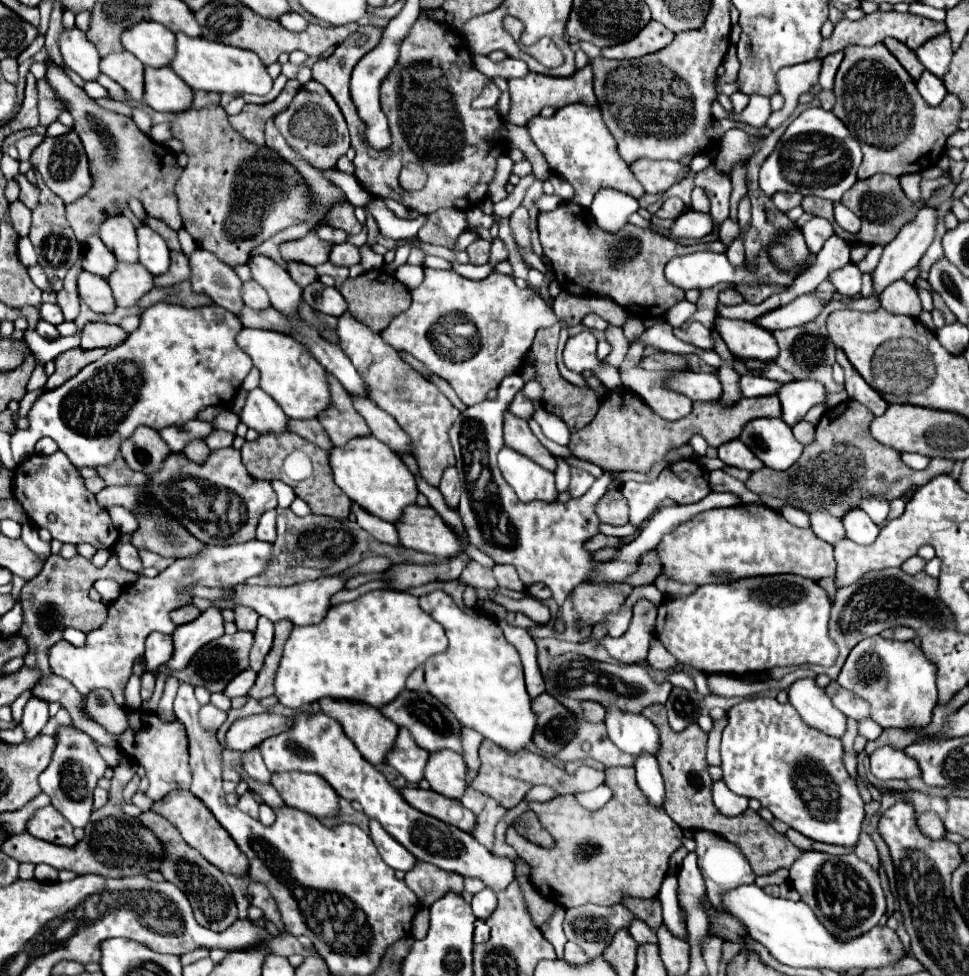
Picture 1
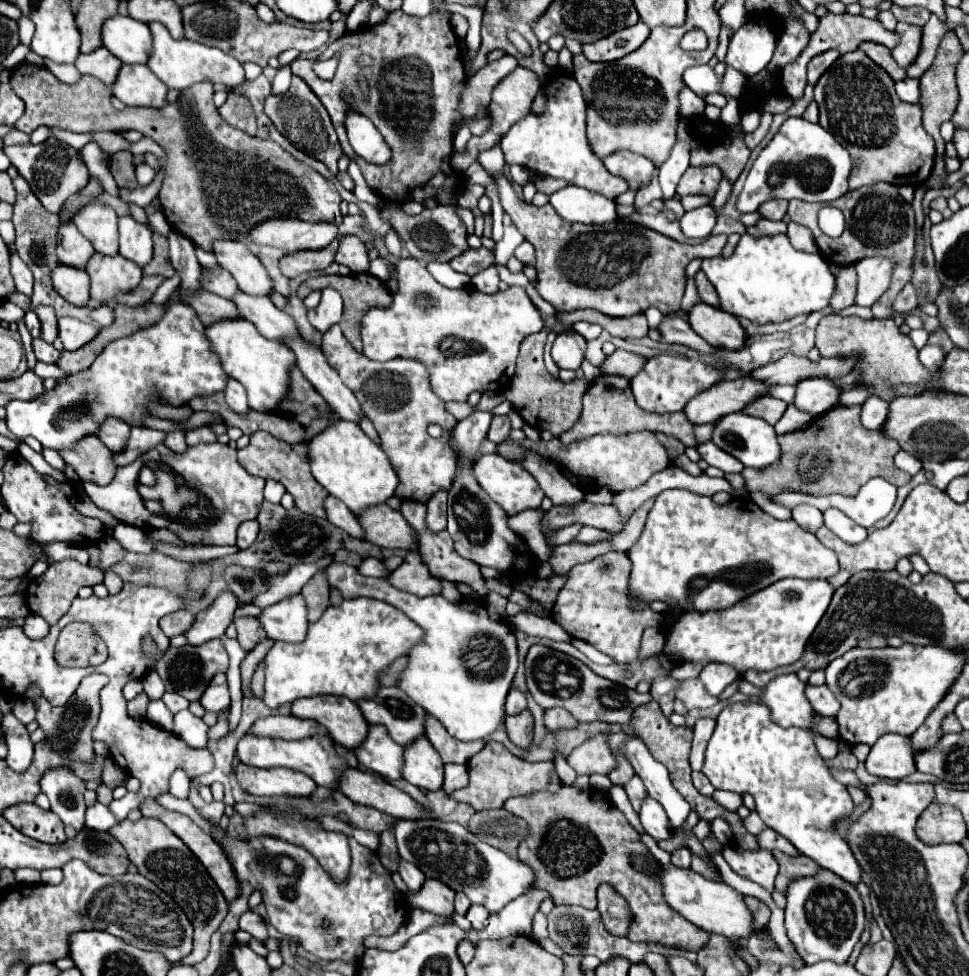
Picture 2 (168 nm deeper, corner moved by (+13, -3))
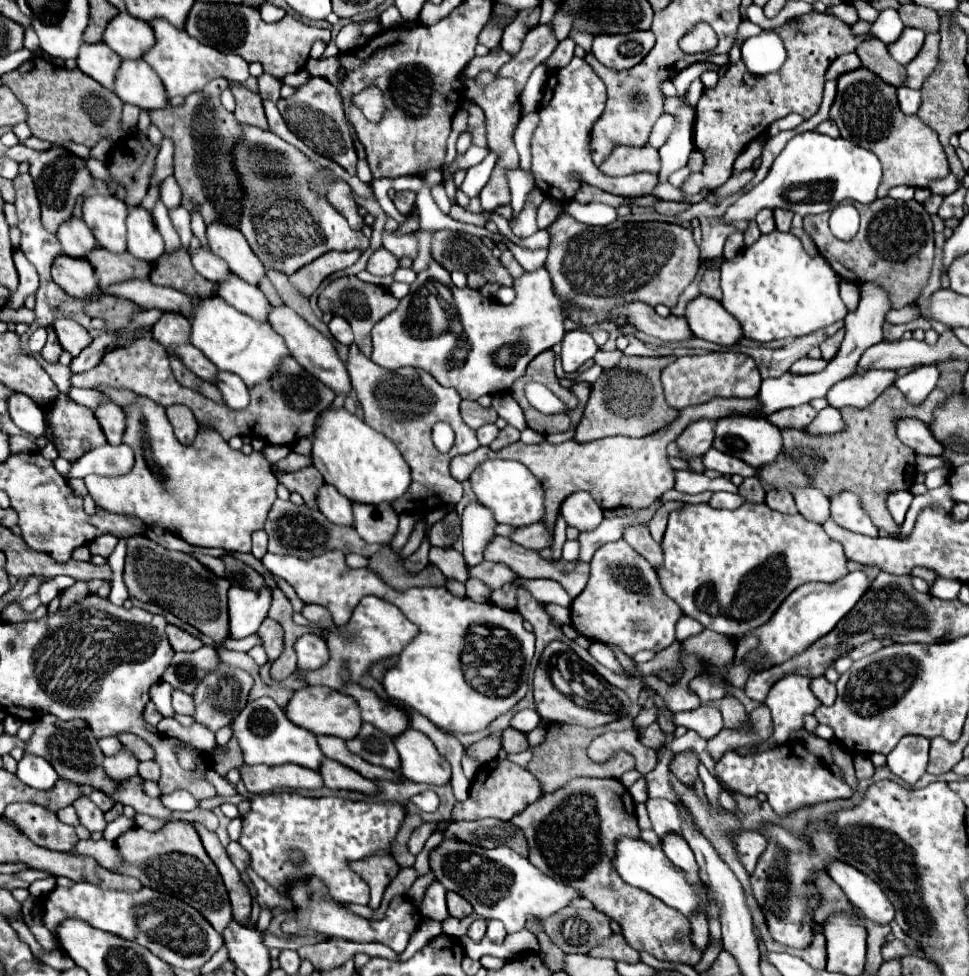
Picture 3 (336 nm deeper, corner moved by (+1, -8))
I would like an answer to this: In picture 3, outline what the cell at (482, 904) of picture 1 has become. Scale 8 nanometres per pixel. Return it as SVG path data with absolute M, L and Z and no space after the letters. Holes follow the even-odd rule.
M491 920L491 922L487 924L487 938L489 938L491 942L501 944L501 942L505 940L505 936L507 936L507 932L505 932L505 928L503 928L503 924L501 924L499 920Z

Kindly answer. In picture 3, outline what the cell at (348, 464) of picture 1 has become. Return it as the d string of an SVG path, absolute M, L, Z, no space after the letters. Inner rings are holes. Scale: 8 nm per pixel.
M327 408L319 414L313 432L313 466L323 474L323 480L327 484L333 484L343 496L361 504L393 502L395 498L403 496L403 492L407 492L411 484L409 466L403 460L403 456L397 452L395 444L387 436L367 426L359 416L347 412L345 408Z

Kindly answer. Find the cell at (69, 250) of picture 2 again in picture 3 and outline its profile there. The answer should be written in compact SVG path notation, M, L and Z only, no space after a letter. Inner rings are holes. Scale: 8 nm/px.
M71 216L67 222L59 226L57 238L63 246L63 252L73 258L85 258L87 252L97 248L97 240L93 232L87 228L87 224L81 218Z

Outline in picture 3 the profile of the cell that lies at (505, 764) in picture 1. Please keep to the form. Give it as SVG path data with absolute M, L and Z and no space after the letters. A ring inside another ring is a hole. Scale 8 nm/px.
M493 760L489 766L483 766L477 774L477 778L471 784L469 790L469 798L465 802L457 802L453 808L453 816L447 822L441 822L435 826L433 832L447 828L451 822L459 822L459 820L481 820L481 818L497 818L497 820L511 820L513 816L517 816L519 812L523 812L523 808L527 808L529 804L533 804L533 800L537 800L541 796L541 786L539 780L525 768L509 762L509 760Z

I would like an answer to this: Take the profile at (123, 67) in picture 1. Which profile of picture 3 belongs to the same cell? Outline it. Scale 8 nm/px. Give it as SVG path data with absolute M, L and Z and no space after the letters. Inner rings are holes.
M103 42L99 44L81 44L79 56L77 56L77 66L103 84L105 88L113 88L115 82L115 72L121 66L121 58Z

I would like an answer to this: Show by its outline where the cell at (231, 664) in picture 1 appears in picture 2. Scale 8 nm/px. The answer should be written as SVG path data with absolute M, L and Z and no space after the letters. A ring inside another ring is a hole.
M211 639L203 645L185 645L179 649L169 649L165 659L157 665L157 673L165 683L167 691L175 691L189 701L199 701L207 685L217 673L225 673L229 669L229 655L221 643L221 639Z

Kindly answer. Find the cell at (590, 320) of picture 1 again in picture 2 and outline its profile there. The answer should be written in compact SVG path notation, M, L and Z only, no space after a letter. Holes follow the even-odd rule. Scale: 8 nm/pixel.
M575 323L573 325L573 329L579 333L579 335L583 335L587 341L591 341L591 339L595 339L595 337L599 337L599 333L603 331L599 325L593 325L593 323Z

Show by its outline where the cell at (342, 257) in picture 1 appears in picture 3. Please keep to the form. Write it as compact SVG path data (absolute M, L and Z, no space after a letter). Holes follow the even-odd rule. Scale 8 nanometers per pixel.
M379 248L377 252L373 252L373 256L367 262L367 272L377 276L393 276L395 268L399 268L399 258L395 258L385 248Z

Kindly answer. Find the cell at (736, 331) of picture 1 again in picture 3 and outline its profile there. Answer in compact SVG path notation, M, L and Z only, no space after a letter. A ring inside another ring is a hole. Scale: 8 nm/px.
M699 294L687 304L685 318L693 336L701 340L707 340L725 348L741 340L739 322L735 322L733 316L717 300L711 300L703 294Z

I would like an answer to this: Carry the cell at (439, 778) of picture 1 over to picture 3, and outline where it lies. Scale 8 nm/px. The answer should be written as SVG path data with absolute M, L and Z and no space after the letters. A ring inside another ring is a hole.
M407 728L407 732L393 738L401 758L399 774L413 782L447 784L451 780L449 764L439 756L435 744L423 732Z

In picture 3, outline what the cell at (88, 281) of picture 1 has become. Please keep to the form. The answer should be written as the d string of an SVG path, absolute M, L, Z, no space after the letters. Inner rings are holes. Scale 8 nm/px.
M61 254L53 262L51 274L53 274L53 280L69 296L79 298L79 300L91 298L97 284L99 284L95 280L95 270L91 268L91 264L87 264L85 258L71 258L71 256Z

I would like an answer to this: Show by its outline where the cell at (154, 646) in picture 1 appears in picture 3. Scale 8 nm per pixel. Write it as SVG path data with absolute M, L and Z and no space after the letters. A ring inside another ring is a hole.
M257 634L247 636L243 640L225 640L225 648L229 650L237 650L237 652L249 652L253 646L261 646L261 638Z

